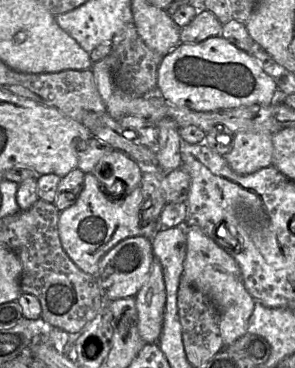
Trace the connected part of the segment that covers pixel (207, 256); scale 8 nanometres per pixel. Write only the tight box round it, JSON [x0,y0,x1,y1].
[181,223,255,347]

